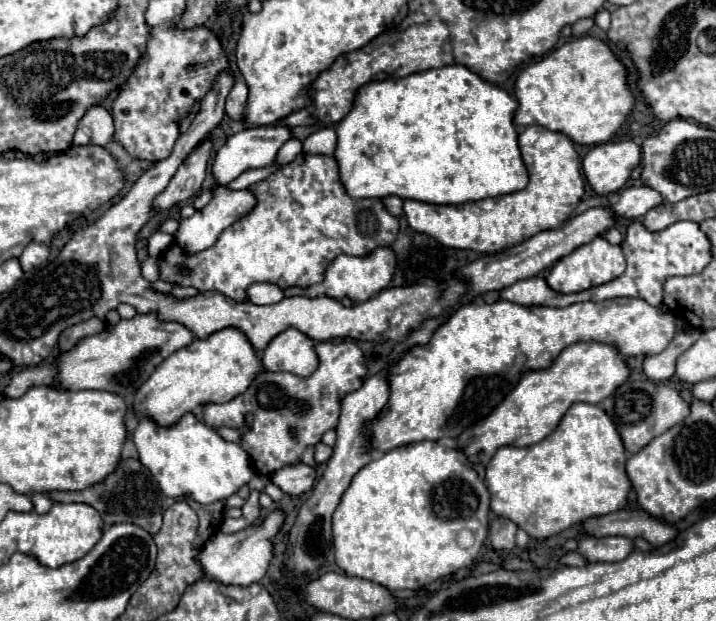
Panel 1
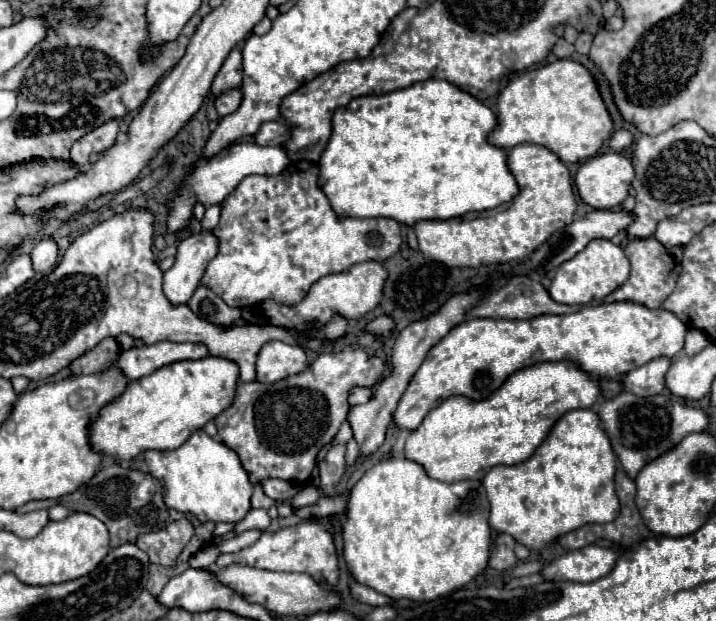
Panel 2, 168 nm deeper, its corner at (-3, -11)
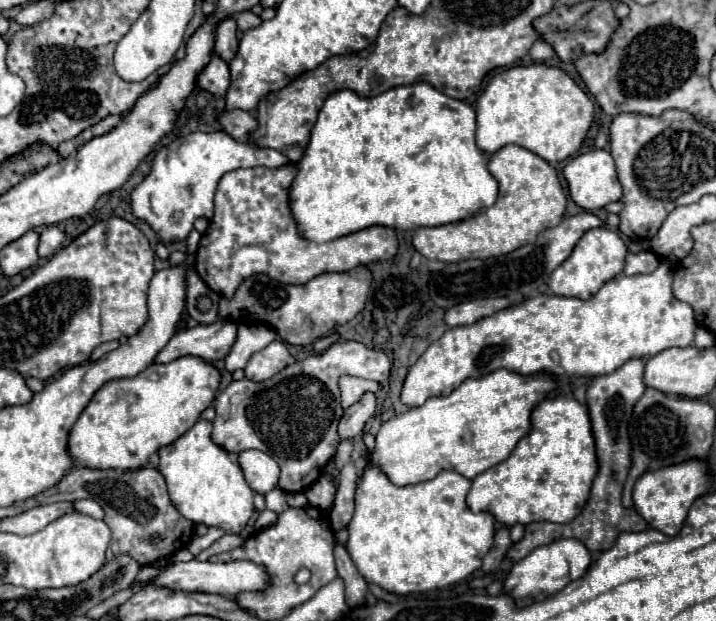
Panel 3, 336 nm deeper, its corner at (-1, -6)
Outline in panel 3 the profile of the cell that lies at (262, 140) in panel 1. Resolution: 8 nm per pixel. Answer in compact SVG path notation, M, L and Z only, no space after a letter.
M195 132L157 152L151 172L131 192L131 208L137 218L143 218L151 224L151 228L163 242L179 242L189 236L195 218L211 218L213 196L223 174L237 168L253 166L279 168L287 162L289 158L279 154L277 150L251 146L251 142L235 142L229 134L223 132Z

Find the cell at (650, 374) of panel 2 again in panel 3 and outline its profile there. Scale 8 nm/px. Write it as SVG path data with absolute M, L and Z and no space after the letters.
M633 358L631 362L625 362L619 370L613 374L597 376L589 386L589 416L593 424L595 444L597 444L597 458L599 458L599 474L591 488L591 498L587 506L583 508L581 516L567 524L553 524L553 522L531 522L525 526L525 536L517 544L509 548L511 560L523 560L531 550L539 546L547 546L555 540L563 538L577 538L581 540L591 552L603 552L611 548L611 542L621 532L639 532L647 530L647 522L633 510L625 508L621 504L621 492L623 484L631 466L631 442L627 436L627 422L633 412L635 402L643 396L643 366L645 362L639 358Z

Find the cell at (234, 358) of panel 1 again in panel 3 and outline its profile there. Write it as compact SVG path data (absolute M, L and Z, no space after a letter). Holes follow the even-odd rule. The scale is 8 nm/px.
M183 356L169 364L151 364L147 370L143 370L135 378L123 378L123 380L111 380L107 382L89 402L89 406L83 410L79 420L75 422L71 434L69 434L69 452L75 464L83 464L89 468L121 468L121 470L137 470L145 466L147 458L157 452L161 446L169 446L179 436L183 436L201 416L205 408L209 408L215 400L215 394L221 384L221 372L209 364L203 362L203 358L191 358ZM157 374L157 382L149 384L149 376ZM127 396L135 396L135 402L129 402Z

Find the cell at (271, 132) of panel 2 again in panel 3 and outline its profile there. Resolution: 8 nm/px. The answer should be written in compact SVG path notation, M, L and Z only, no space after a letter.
M243 110L223 112L219 116L219 122L223 124L223 128L229 136L233 136L235 140L241 140L241 142L245 142L247 134L251 134L251 130L255 130L255 114L243 112Z

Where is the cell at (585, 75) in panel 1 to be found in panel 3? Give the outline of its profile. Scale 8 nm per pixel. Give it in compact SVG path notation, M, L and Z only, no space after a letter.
M541 62L513 66L493 76L475 104L477 146L493 154L507 144L523 146L549 164L561 162L583 146L587 130L595 120L595 104L561 68Z

